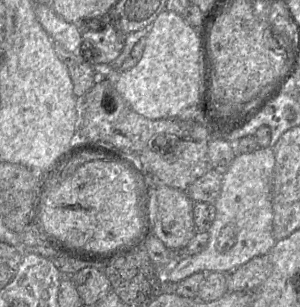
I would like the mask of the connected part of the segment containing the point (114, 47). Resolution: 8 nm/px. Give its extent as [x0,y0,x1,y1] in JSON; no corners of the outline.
[81,21,126,66]

